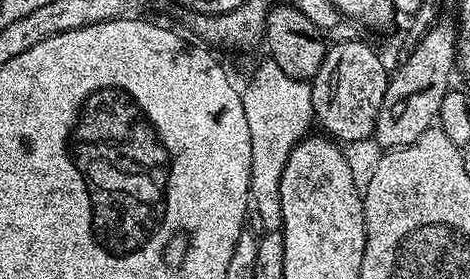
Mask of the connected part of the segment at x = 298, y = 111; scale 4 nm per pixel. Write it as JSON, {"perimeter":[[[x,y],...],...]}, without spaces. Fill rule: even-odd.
{"perimeter":[[[263,57],[255,80],[242,88],[245,121],[249,121],[249,141],[253,149],[251,162],[251,198],[253,211],[259,214],[264,232],[277,231],[283,225],[281,209],[281,173],[285,161],[298,143],[307,138],[313,127],[315,110],[311,84],[288,77],[270,57]],[[312,123],[312,127],[311,127]],[[311,127],[311,128],[310,128]]]}

